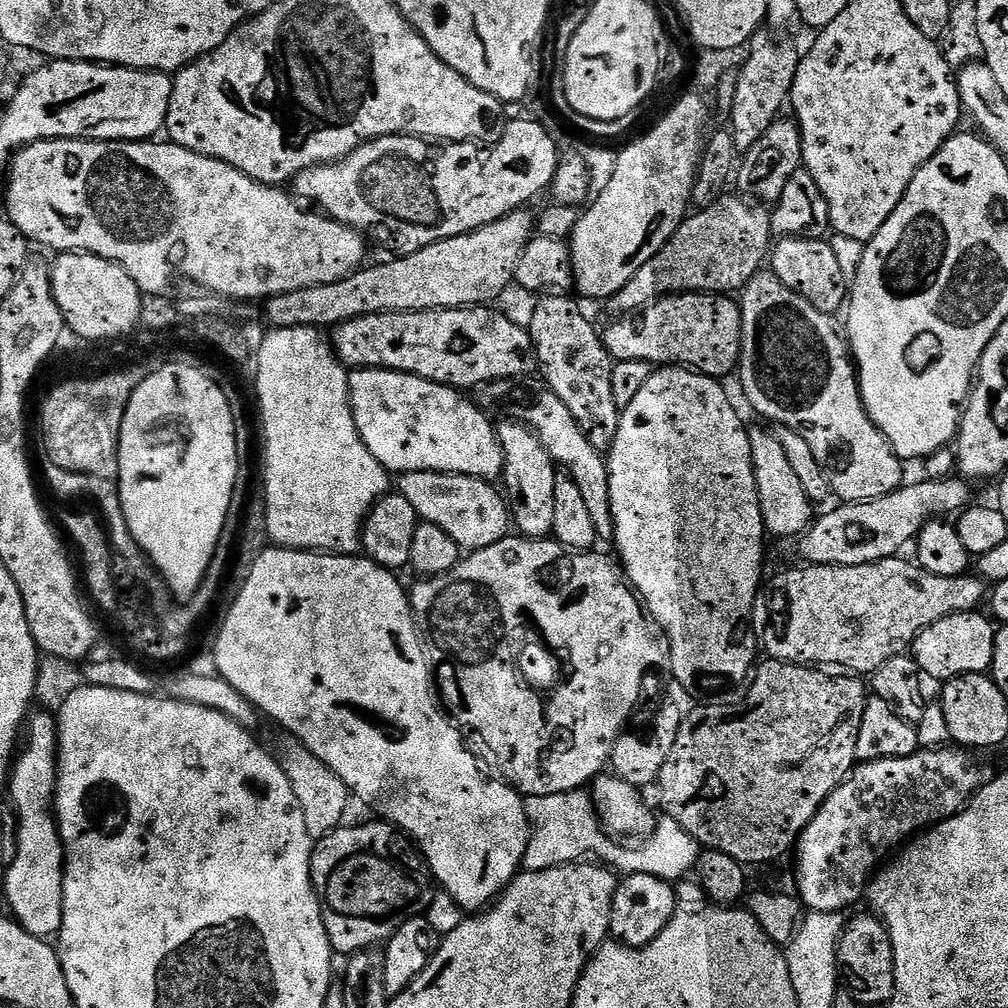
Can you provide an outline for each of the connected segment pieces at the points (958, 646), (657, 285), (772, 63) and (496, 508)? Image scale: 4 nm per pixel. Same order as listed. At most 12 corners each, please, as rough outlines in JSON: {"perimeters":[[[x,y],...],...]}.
{"perimeters":[[[955,612],[919,632],[910,652],[947,682],[991,669],[996,628]],[[717,195],[608,297],[732,294],[774,240],[769,209]],[[757,30],[734,76],[732,141],[754,142],[790,100],[801,53]],[[410,471],[398,477],[419,519],[461,551],[502,540],[507,499],[474,476]]]}

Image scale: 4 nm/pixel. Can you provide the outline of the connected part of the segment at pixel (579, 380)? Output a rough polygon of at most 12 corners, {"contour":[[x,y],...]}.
{"contour":[[568,294],[526,321],[547,391],[607,453],[620,413],[603,335]]}

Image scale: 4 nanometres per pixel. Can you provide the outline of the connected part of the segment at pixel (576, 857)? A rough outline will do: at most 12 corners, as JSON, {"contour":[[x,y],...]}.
{"contour":[[591,795],[525,799],[525,867],[579,863],[594,852],[621,875],[646,873],[610,842]]}

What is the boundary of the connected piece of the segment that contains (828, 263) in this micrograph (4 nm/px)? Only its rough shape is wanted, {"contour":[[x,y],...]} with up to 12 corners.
{"contour":[[785,236],[772,275],[833,314],[846,278],[827,239]]}

